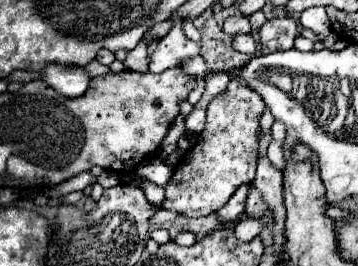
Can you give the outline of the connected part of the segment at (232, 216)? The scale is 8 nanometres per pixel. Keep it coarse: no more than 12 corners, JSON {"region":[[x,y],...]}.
{"region":[[250,184],[234,192],[218,216],[234,222],[244,212]]}

